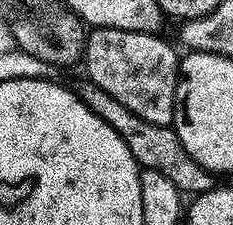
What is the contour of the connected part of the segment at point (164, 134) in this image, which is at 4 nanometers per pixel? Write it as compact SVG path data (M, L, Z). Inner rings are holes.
M82 80L78 86L75 86L75 93L81 97L83 104L87 104L87 108L91 108L91 112L95 112L95 116L107 120L107 124L111 124L111 128L115 128L115 132L119 132L119 136L123 136L123 140L127 144L127 148L131 148L131 156L135 156L138 166L167 176L167 180L171 180L171 184L175 184L175 188L179 188L182 195L196 196L215 185L214 175L204 170L199 164L195 164L195 160L191 160L191 156L187 156L187 148L183 148L183 144L172 126L151 124L147 120L135 116L135 112L131 112L131 108L123 108L123 104L119 104L119 100L115 100L115 96L103 92L103 88L99 88L99 84L94 82Z

